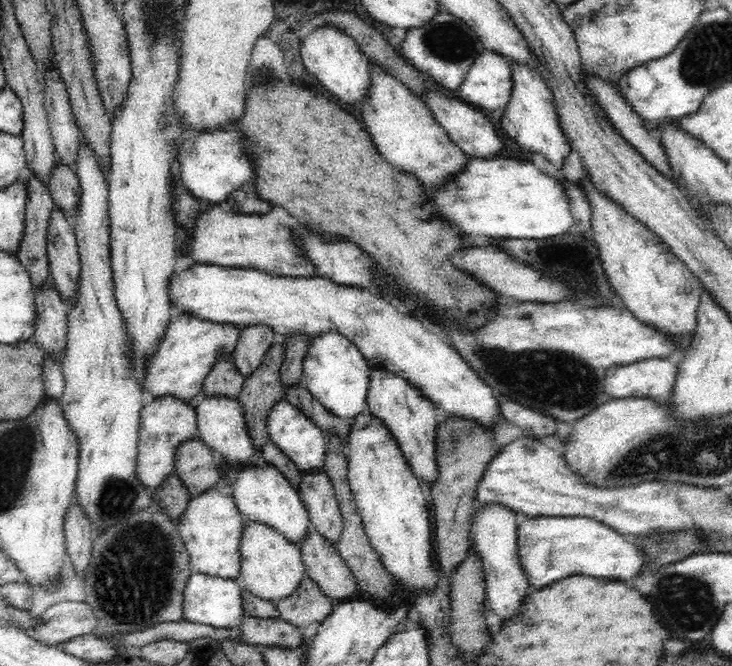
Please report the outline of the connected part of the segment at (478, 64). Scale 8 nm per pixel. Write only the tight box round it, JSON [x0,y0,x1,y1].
[458,49,512,112]

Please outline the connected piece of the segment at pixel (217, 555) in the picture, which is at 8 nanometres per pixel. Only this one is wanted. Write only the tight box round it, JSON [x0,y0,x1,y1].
[177,489,246,580]

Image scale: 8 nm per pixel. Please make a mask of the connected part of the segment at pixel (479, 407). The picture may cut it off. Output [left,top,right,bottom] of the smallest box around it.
[167,264,500,428]

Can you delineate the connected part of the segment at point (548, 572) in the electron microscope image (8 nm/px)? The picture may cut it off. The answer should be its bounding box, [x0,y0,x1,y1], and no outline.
[517,516,643,591]

